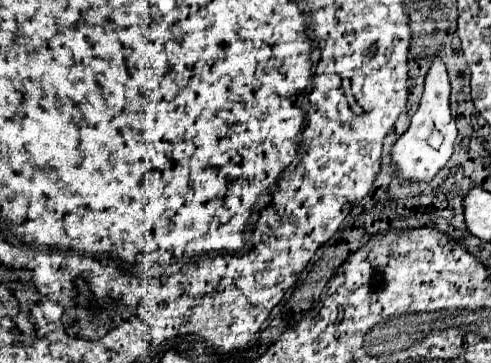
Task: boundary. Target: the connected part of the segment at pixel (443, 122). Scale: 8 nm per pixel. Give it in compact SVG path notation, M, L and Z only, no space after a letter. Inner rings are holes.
M435 58L425 76L425 92L421 96L419 110L413 114L409 130L397 140L393 148L393 164L403 178L409 178L419 184L429 184L433 176L451 158L453 142L457 138L457 128L449 110L449 94L451 94L451 84L449 84L447 68L439 58Z

